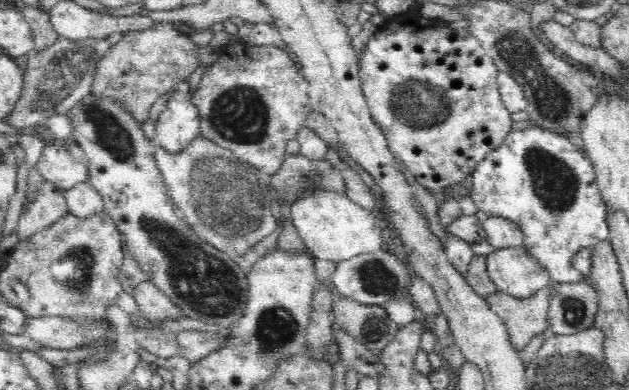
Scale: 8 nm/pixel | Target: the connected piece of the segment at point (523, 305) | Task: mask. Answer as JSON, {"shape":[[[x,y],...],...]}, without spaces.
{"shape":[[[552,285],[526,299],[509,296],[499,290],[485,296],[489,308],[508,329],[511,343],[518,352],[524,351],[529,340],[537,334],[545,331],[550,332],[548,336],[553,336],[546,321],[551,293]]]}

